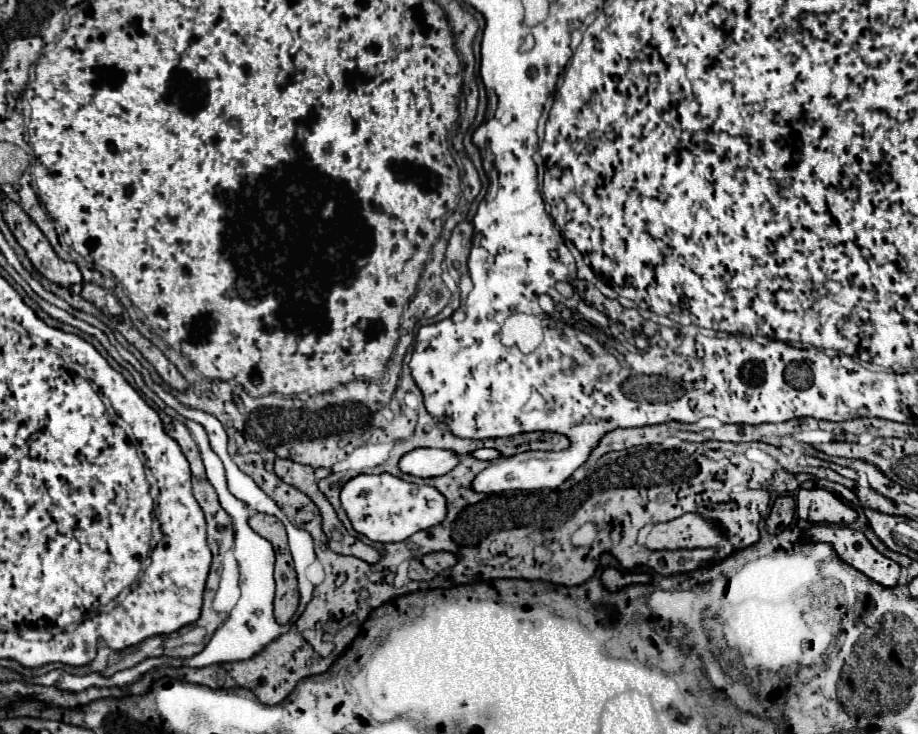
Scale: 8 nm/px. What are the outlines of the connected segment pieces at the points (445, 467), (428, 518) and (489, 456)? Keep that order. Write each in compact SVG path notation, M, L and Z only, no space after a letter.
M416 448L414 452L408 452L406 456L402 456L400 470L404 474L412 474L418 478L434 478L454 470L458 462L460 462L460 456L452 450Z
M360 474L348 480L340 494L342 506L354 530L374 542L402 542L420 530L432 528L446 518L446 498L432 486L404 482L392 474Z
M478 448L478 450L474 450L470 456L478 458L478 460L484 460L484 462L496 462L496 460L502 458L502 452L494 450L494 448Z

